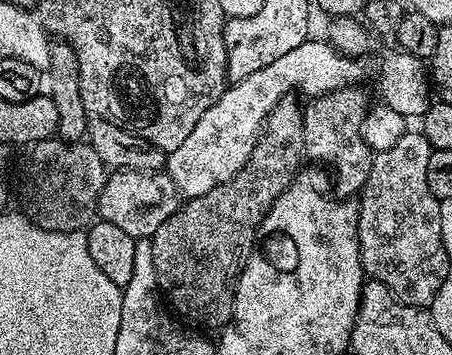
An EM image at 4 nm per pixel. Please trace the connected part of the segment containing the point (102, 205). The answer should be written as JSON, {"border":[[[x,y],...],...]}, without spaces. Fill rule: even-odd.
{"border":[[[118,170],[107,175],[105,184],[98,196],[96,213],[99,221],[115,224],[117,228],[122,228],[122,232],[127,232],[131,238],[148,240],[151,239],[154,232],[158,232],[158,228],[162,228],[162,224],[166,224],[166,220],[170,220],[170,216],[174,216],[181,205],[182,195],[176,189],[174,180],[170,180],[167,172],[143,174],[137,170]]]}

